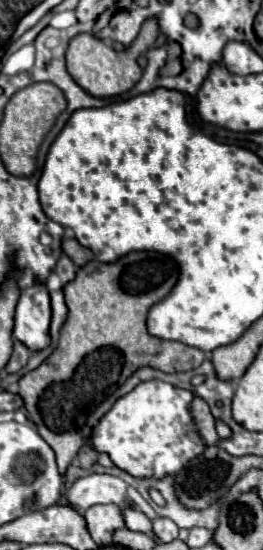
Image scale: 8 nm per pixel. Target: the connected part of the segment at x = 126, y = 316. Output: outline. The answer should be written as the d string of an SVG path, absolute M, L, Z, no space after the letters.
M130 252L118 262L102 264L98 260L88 262L76 274L76 280L64 286L64 296L68 304L68 318L60 332L58 348L32 372L24 374L18 382L18 394L24 398L24 406L30 422L40 432L40 436L50 444L56 454L56 464L60 474L66 474L66 468L76 458L86 428L86 414L96 408L96 394L108 396L126 382L126 378L142 366L152 366L162 372L186 372L196 370L204 362L204 352L182 342L160 340L148 334L146 316L148 310L166 298L180 278L180 266L172 256L160 252Z

